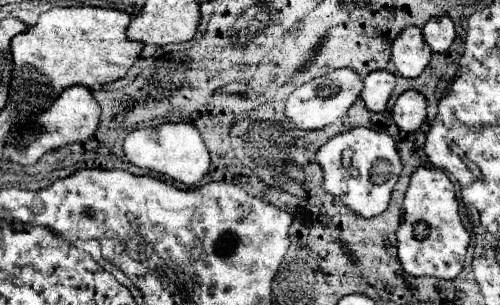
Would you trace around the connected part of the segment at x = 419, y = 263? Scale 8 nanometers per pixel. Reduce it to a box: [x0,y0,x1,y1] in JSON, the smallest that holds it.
[396,168,470,278]

